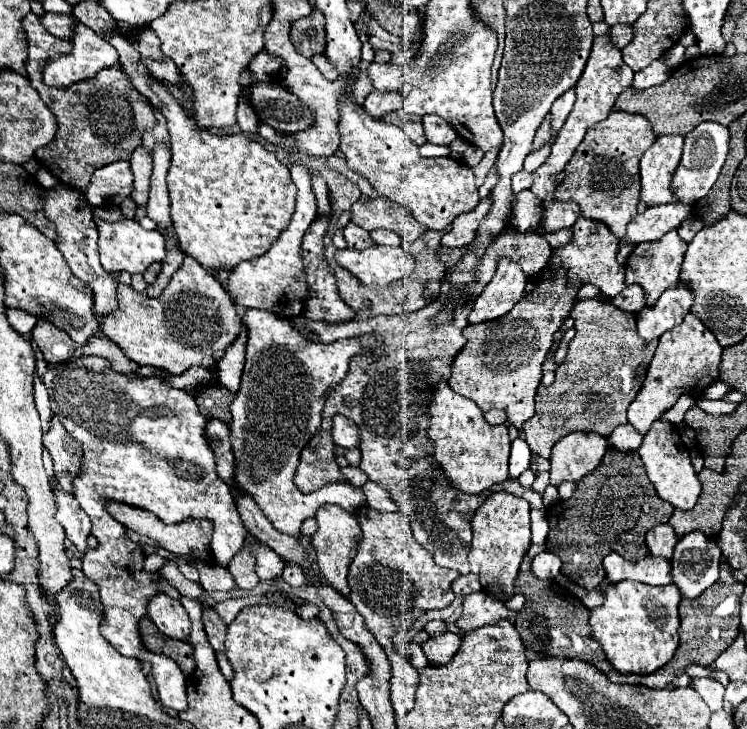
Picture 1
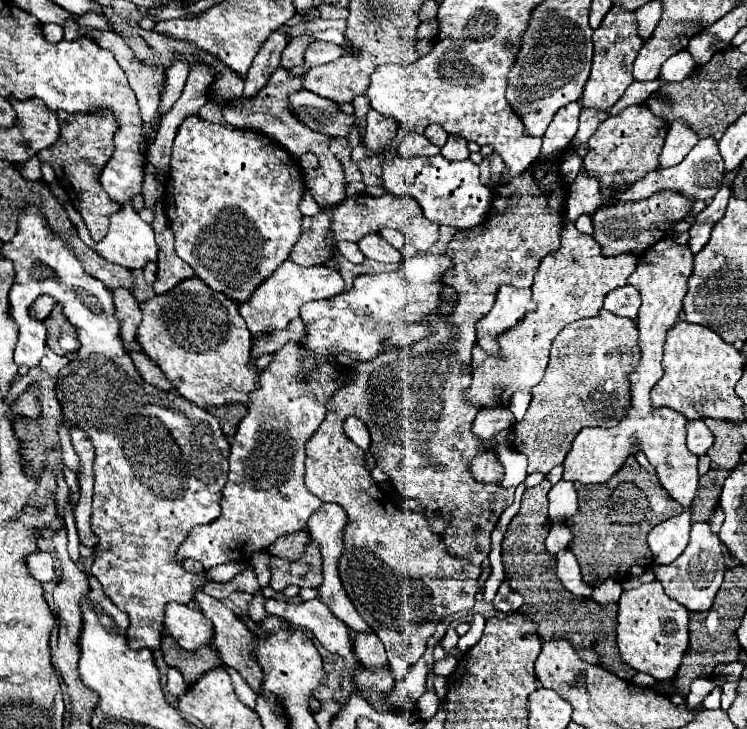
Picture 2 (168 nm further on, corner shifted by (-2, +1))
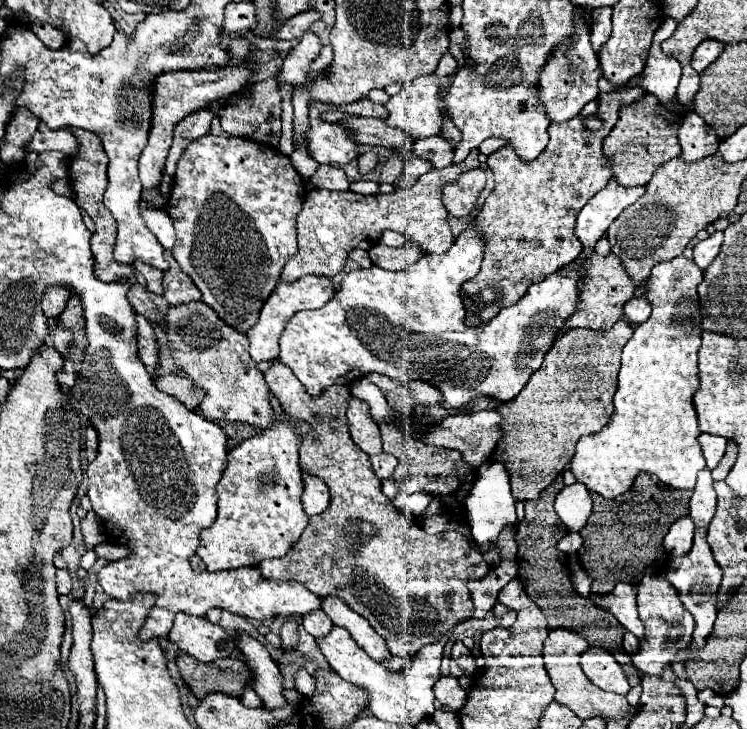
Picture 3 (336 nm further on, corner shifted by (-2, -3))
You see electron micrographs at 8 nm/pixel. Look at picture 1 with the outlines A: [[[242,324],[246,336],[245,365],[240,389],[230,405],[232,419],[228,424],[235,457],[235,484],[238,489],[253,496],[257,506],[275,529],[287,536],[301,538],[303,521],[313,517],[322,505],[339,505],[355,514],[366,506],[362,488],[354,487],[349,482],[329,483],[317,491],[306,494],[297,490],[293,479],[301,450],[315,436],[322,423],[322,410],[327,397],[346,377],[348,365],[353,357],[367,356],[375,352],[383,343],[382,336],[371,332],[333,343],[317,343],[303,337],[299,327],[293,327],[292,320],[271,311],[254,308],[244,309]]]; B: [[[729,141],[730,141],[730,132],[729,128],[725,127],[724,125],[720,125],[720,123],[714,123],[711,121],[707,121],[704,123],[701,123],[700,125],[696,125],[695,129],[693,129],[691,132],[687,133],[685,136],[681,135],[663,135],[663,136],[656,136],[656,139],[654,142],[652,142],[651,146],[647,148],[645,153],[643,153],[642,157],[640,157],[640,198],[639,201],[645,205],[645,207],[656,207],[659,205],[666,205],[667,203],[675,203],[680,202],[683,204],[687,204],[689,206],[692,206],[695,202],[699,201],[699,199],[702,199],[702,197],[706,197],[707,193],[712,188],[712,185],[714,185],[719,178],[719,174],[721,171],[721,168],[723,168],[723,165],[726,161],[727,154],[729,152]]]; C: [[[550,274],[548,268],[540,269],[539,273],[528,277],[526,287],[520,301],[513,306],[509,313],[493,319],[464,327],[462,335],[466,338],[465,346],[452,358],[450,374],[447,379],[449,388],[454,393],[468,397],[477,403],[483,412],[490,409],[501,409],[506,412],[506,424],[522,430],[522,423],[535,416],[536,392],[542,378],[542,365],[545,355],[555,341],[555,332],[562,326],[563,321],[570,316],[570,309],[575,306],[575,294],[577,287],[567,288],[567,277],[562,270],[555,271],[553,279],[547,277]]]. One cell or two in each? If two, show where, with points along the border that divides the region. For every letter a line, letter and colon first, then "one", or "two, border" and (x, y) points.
A: one
B: two, border (684, 136), (680, 161), (670, 183), (670, 187), (678, 201)
C: one

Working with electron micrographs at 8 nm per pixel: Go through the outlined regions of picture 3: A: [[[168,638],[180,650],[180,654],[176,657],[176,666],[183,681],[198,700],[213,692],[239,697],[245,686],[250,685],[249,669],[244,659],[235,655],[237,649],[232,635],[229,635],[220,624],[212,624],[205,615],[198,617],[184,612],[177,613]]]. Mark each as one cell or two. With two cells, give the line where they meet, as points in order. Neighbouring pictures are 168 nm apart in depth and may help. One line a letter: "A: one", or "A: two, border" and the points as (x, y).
A: two, border (180, 653), (188, 653), (196, 659), (205, 662), (235, 655)

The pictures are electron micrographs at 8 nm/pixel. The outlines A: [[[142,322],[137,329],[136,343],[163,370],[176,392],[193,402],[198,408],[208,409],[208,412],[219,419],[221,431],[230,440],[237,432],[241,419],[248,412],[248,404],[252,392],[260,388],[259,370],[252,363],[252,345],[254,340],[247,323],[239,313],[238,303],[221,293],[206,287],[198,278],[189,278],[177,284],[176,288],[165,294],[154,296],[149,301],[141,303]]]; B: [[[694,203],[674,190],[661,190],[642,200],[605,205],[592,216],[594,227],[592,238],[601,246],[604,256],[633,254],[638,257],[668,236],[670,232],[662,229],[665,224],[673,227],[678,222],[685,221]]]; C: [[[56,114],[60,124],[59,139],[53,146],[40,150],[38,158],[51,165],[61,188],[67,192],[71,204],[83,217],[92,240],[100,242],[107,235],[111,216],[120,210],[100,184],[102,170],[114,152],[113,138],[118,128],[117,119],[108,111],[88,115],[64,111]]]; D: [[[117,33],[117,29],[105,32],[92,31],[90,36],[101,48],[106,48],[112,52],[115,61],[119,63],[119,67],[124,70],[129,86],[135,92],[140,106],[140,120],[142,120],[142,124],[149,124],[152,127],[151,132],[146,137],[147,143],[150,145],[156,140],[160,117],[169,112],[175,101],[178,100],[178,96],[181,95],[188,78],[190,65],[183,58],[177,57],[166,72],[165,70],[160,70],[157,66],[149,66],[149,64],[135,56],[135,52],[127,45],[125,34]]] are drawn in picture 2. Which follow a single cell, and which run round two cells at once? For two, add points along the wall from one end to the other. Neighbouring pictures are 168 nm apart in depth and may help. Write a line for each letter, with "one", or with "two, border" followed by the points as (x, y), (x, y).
A: two, border (247, 405), (245, 403), (233, 403), (230, 406), (210, 406), (207, 408)
B: one
C: one
D: two, border (166, 72), (164, 89), (158, 106), (160, 116)

